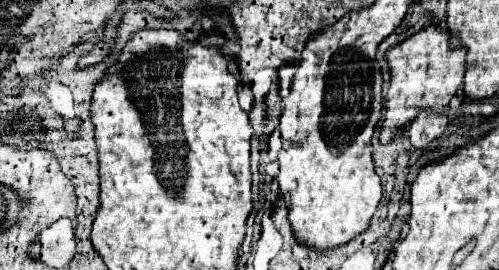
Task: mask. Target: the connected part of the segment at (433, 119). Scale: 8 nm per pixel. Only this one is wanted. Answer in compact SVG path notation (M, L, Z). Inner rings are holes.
M422 114L422 118L416 118L410 126L408 126L408 138L410 144L414 146L414 150L426 150L430 146L430 142L434 142L436 138L440 138L446 130L448 118L442 114Z

